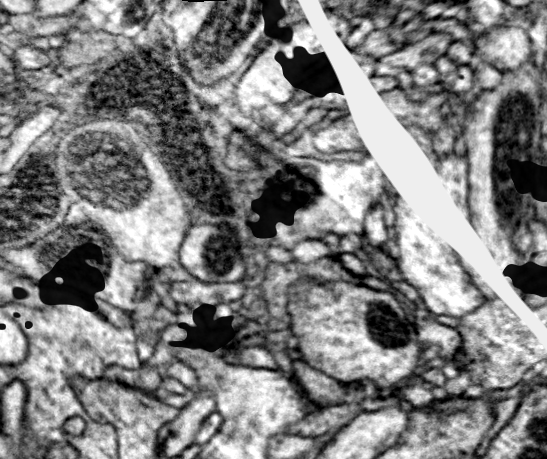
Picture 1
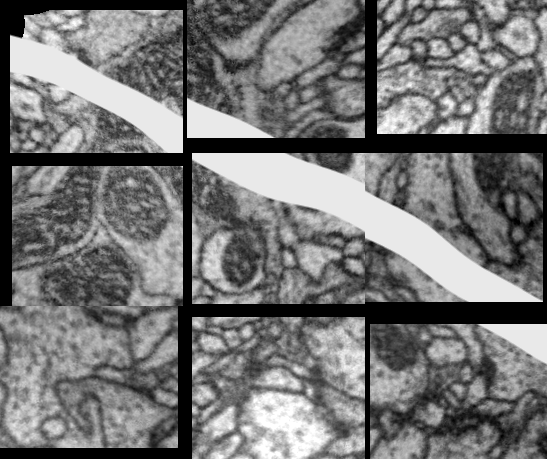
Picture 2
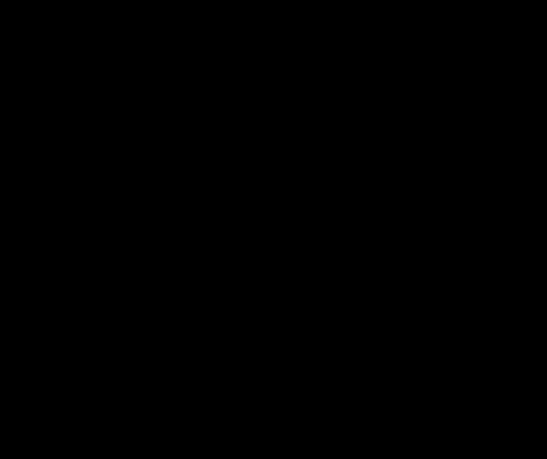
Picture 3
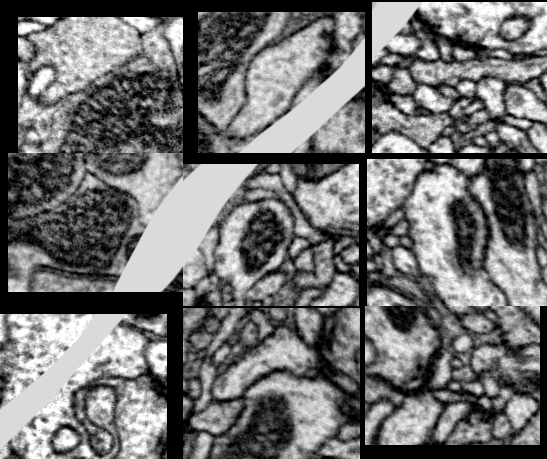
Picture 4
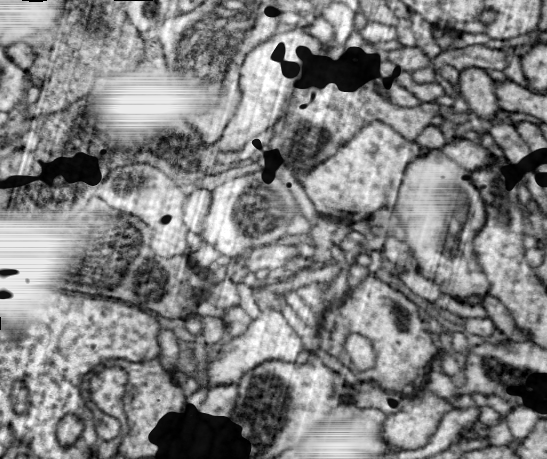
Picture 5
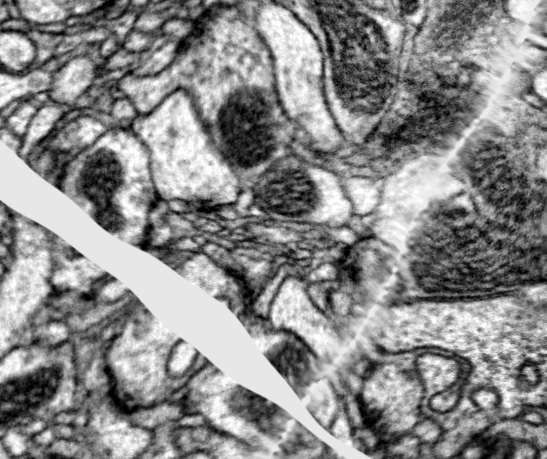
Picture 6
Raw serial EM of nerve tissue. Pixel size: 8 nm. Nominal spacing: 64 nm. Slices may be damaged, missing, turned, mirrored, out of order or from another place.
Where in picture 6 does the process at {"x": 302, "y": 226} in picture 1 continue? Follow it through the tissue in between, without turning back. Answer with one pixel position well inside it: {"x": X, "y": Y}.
{"x": 182, "y": 167}

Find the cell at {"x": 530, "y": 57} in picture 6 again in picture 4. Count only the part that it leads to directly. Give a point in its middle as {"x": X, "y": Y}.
{"x": 22, "y": 47}

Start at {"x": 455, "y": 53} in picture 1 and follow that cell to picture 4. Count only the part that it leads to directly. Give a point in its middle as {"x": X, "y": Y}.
{"x": 466, "y": 89}

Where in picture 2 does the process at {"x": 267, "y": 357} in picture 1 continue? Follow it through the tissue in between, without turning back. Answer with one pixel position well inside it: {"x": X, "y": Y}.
{"x": 274, "y": 377}

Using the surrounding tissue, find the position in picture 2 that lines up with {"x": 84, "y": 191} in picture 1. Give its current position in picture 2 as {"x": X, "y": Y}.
{"x": 112, "y": 217}

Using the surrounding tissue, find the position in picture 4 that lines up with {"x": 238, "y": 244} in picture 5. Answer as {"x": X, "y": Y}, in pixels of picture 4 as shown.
{"x": 250, "y": 270}

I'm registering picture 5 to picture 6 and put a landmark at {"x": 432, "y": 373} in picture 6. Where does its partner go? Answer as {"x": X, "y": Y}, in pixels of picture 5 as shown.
{"x": 115, "y": 391}

